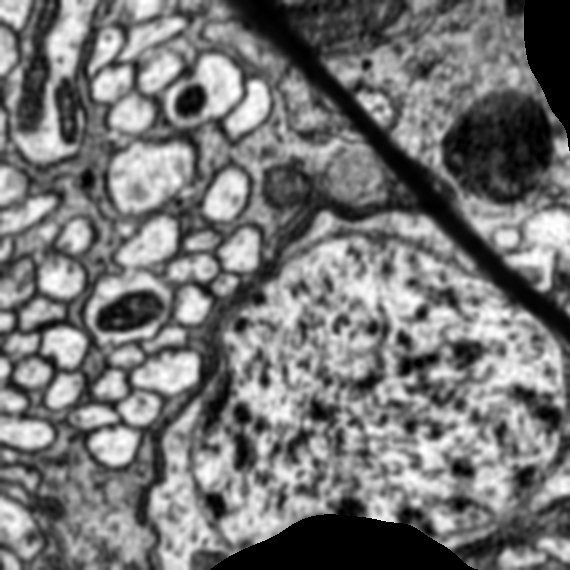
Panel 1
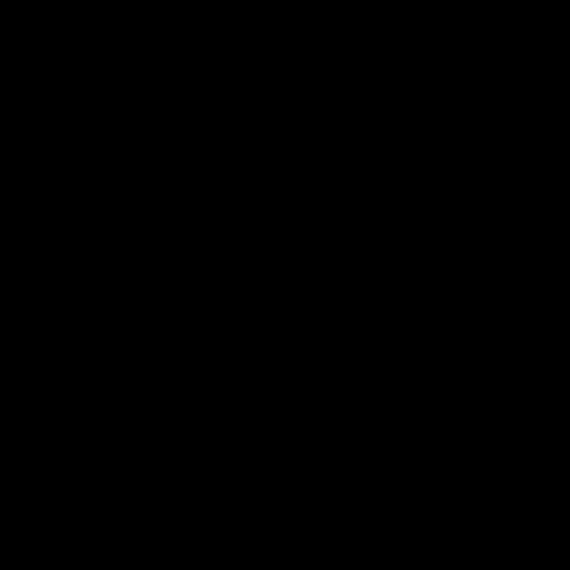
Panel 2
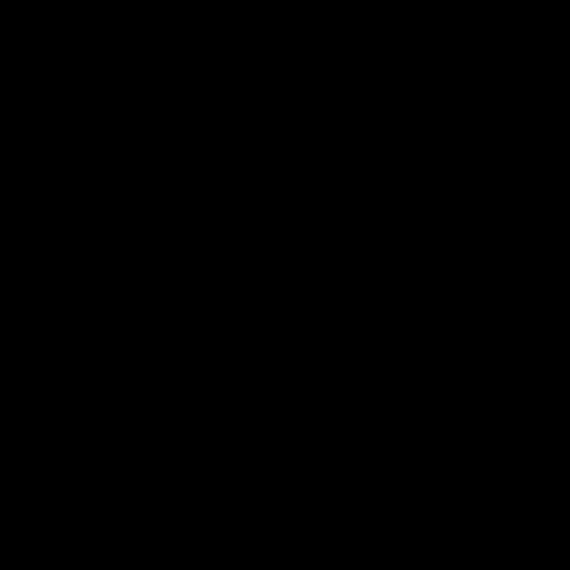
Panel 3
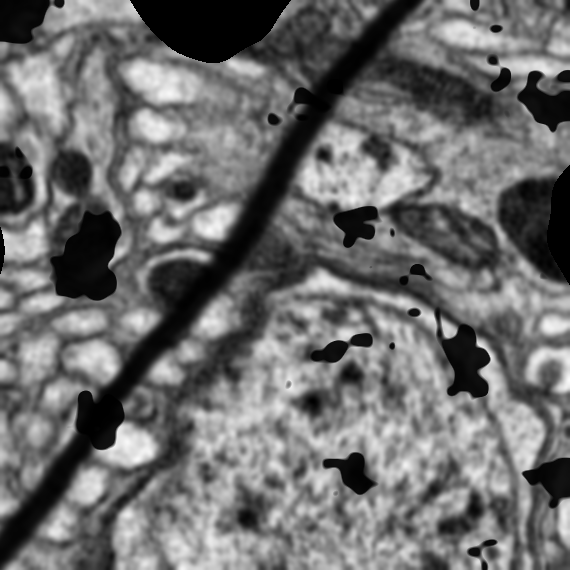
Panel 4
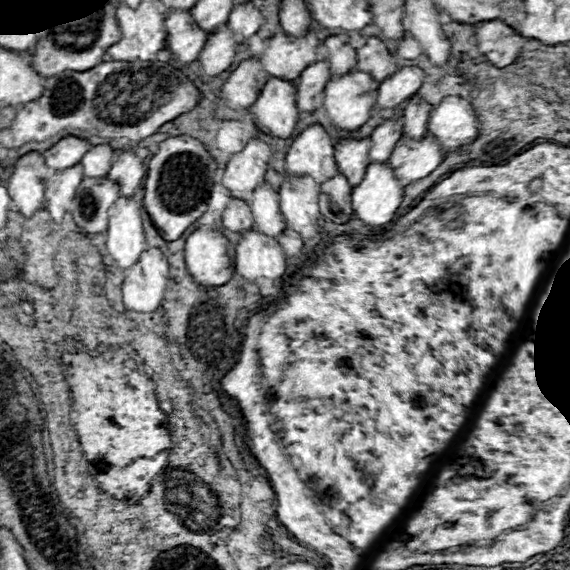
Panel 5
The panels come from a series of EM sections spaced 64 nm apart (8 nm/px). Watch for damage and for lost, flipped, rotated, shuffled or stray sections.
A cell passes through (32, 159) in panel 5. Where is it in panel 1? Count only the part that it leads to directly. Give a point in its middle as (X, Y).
(143, 3)

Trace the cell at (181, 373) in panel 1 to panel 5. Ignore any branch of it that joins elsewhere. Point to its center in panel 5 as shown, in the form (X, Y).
(378, 197)

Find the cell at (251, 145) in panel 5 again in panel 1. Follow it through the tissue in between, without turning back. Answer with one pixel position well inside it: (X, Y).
(155, 243)

